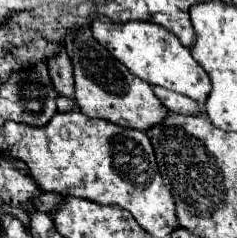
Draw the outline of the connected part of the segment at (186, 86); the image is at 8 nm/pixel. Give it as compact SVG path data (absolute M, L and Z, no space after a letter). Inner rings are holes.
M94 20L92 34L134 76L144 78L144 82L156 86L154 94L164 102L164 106L170 112L176 112L176 114L180 114L180 112L182 114L200 114L202 112L198 104L206 102L206 98L210 94L210 78L204 72L204 68L192 58L190 50L186 46L182 46L180 40L170 30L166 30L158 24L152 24L152 22L140 22L140 20L126 22L126 24ZM174 92L178 92L178 94L174 94ZM180 94L184 94L184 96L180 96Z

